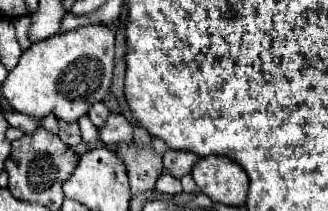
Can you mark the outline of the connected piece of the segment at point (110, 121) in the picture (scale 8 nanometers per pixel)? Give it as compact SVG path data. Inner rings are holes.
M112 111L104 123L104 127L98 127L98 137L104 143L130 143L132 141L132 125L130 121L120 113Z

